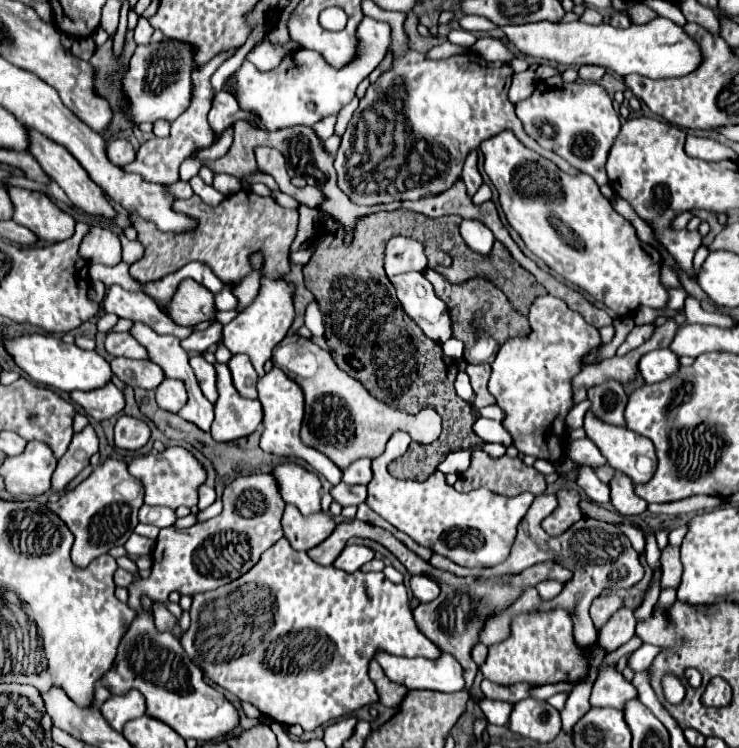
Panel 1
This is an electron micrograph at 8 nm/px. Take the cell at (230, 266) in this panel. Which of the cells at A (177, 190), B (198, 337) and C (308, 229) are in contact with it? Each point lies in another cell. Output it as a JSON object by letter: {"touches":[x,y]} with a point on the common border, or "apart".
{"A":{"touches":[184,198]},"B":"apart","C":{"touches":[297,229]}}

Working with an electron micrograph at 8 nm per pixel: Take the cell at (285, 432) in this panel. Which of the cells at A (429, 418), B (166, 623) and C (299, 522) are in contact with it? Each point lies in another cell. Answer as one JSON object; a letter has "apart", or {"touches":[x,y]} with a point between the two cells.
{"A":{"touches":[300,428]},"B":"apart","C":"apart"}

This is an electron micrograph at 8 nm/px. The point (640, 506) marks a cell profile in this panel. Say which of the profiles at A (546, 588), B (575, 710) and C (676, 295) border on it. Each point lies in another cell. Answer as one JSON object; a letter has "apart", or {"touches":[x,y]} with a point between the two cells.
{"A":"apart","B":"apart","C":"apart"}

